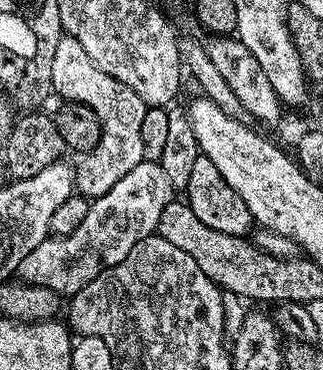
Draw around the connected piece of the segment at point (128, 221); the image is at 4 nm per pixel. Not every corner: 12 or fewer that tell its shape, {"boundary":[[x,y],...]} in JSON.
{"boundary":[[144,160],[81,228],[18,259],[20,279],[75,295],[158,231],[172,180]]}

